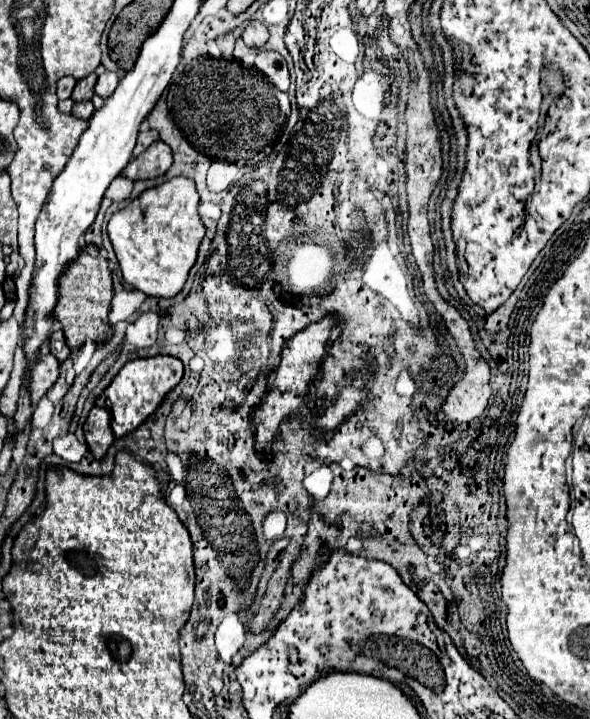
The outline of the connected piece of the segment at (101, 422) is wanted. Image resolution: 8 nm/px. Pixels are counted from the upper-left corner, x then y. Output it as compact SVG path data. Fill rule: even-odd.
M94 406L84 422L84 436L90 452L96 460L102 460L108 446L114 442L114 434L110 428L110 414L106 408Z

